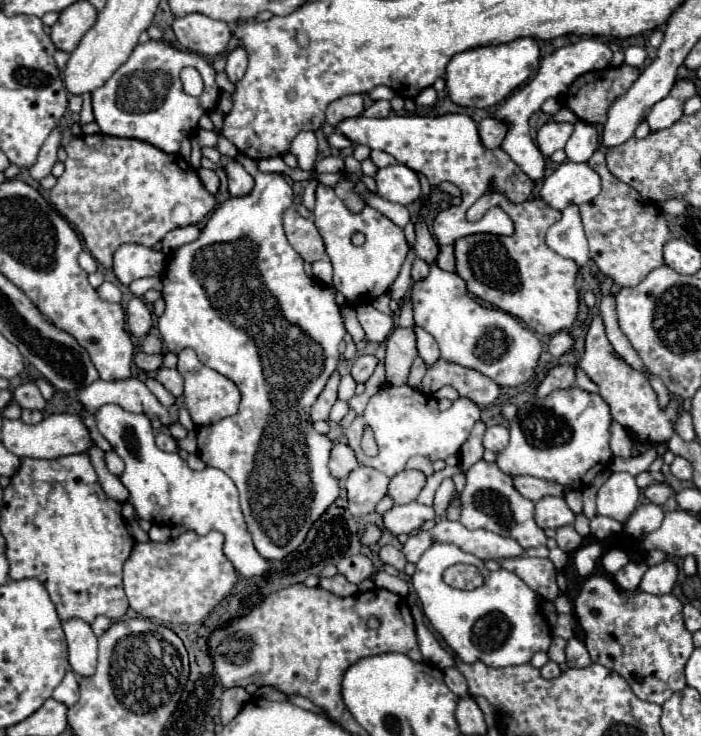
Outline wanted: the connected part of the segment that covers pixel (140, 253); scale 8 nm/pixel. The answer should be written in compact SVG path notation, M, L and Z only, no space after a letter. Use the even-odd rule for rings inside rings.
M120 245L114 253L112 269L120 283L130 285L140 277L162 275L166 267L166 255L160 251L152 251L142 245Z

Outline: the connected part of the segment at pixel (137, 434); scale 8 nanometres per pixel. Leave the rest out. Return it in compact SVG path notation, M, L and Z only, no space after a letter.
M104 405L96 411L96 427L110 441L114 451L126 463L126 469L120 477L124 487L130 491L130 503L134 505L140 519L146 519L154 525L184 525L186 529L206 535L212 529L224 533L224 553L232 561L238 573L252 577L266 573L268 561L260 557L254 549L244 513L238 503L238 489L226 473L214 467L194 471L188 467L178 453L164 453L154 445L154 431L146 415L136 415L120 405Z

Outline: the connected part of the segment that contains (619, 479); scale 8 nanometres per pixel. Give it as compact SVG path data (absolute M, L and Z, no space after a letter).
M612 473L598 491L598 515L612 517L620 525L626 525L638 505L638 497L640 489L630 473Z

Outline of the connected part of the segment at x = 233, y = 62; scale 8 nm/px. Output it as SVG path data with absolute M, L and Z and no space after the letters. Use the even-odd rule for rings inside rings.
M236 47L230 55L228 55L228 61L226 61L226 73L228 73L228 79L232 83L236 83L238 79L244 77L244 71L248 67L248 53L244 51L244 47Z

